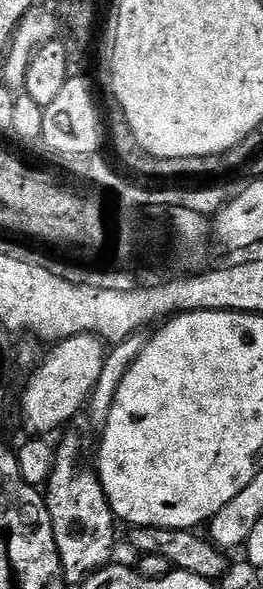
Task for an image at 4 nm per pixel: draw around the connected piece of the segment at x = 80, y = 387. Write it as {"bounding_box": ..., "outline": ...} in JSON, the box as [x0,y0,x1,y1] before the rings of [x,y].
{"bounding_box":[23,334,109,438],"outline":[[[94,334],[70,336],[67,340],[58,341],[52,348],[55,349],[44,360],[42,357],[38,361],[34,369],[36,372],[23,388],[23,424],[28,433],[40,438],[46,437],[46,432],[57,431],[88,407],[109,351],[108,345]]]}

